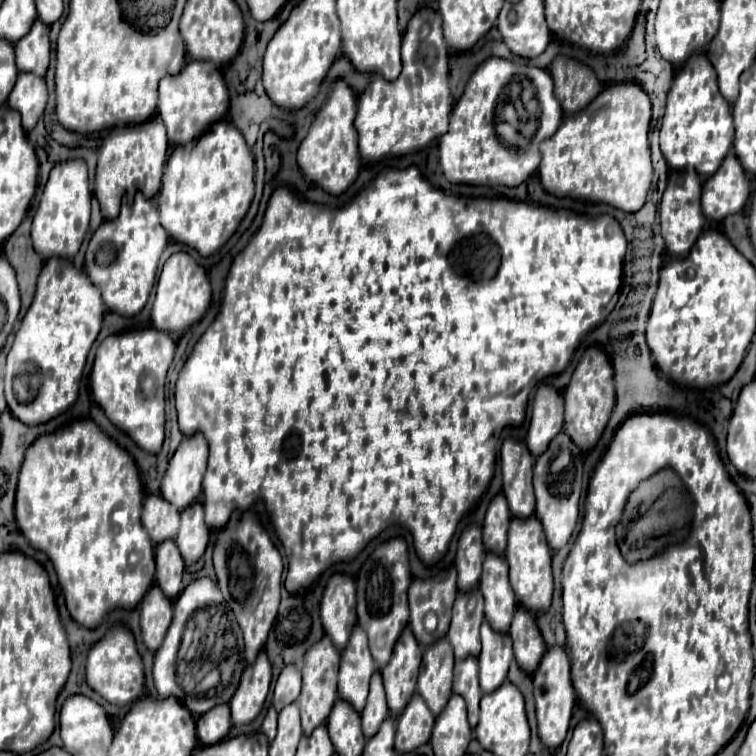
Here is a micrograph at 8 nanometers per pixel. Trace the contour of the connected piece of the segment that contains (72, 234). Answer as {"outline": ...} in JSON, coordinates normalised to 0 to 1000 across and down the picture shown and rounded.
{"outline":[[[93,212],[77,217],[61,241],[53,272],[42,291],[42,320],[45,331],[56,341],[98,341],[114,315],[116,294],[119,294],[119,243],[116,243],[116,222],[111,212]]]}

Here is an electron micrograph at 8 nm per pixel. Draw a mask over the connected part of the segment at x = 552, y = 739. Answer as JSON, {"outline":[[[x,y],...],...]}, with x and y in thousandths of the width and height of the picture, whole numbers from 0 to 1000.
{"outline":[[[728,857],[722,870],[717,870],[717,881],[712,881],[712,892],[706,892],[706,923],[709,923],[709,952],[712,952],[712,974],[725,992],[735,992],[743,987],[754,950],[762,929],[759,910],[754,907],[754,873],[746,857]]]}

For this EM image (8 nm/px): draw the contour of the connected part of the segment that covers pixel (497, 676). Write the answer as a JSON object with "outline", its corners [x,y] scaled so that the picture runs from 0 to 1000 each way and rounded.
{"outline":[[[643,820],[638,825],[635,844],[638,844],[638,862],[632,868],[635,907],[638,907],[640,918],[648,918],[669,902],[672,884],[675,884],[675,876],[680,870],[675,865],[677,847],[672,839],[661,839],[661,836],[651,833]]]}

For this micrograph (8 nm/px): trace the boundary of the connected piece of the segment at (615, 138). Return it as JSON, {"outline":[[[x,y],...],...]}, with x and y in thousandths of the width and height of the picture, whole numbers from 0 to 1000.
{"outline":[[[839,108],[810,111],[802,114],[786,135],[770,146],[770,151],[749,153],[741,164],[738,175],[717,188],[717,214],[714,214],[714,238],[725,257],[735,262],[759,262],[759,265],[780,265],[807,270],[823,280],[844,280],[854,270],[854,259],[862,249],[862,209],[860,209],[860,130],[857,124]]]}

